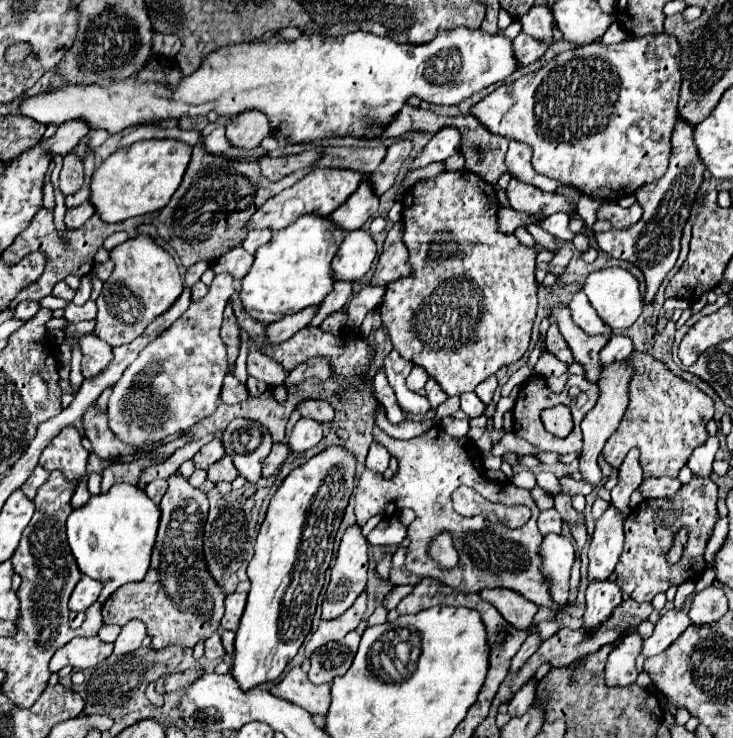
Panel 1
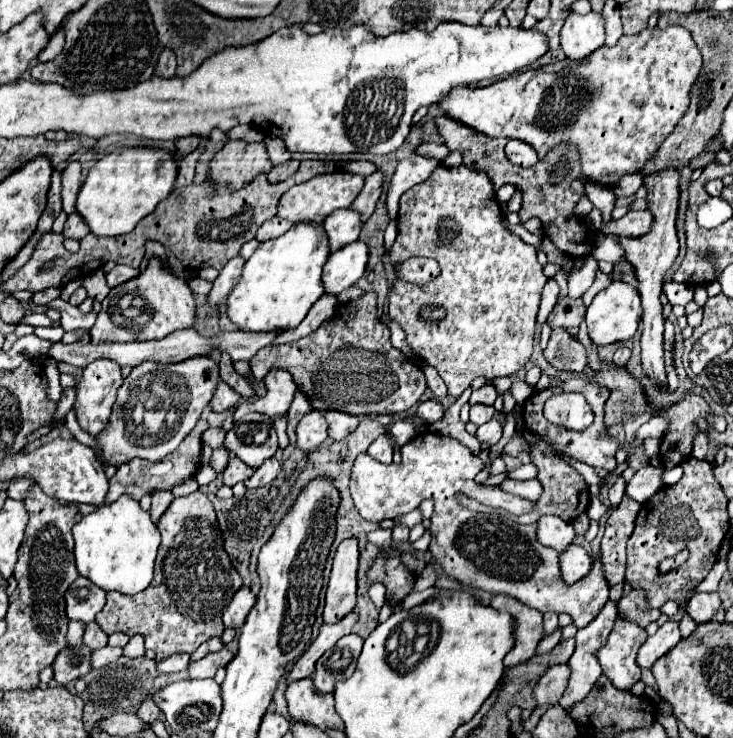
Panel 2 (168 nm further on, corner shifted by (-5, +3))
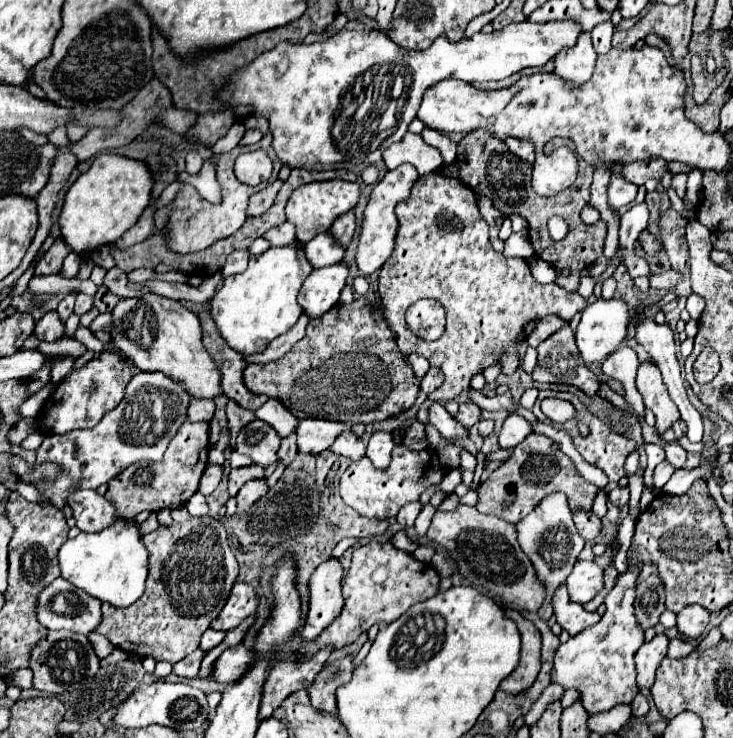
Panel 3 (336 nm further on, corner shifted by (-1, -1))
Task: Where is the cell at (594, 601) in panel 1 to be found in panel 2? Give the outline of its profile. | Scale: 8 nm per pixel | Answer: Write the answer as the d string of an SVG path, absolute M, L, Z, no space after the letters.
M607 600L605 606L599 610L597 618L593 618L593 622L589 622L589 626L585 626L585 628L581 628L581 630L577 632L577 636L575 636L575 642L577 642L575 654L573 654L573 656L569 658L569 662L567 662L569 668L571 668L569 684L567 684L567 690L563 692L563 696L561 696L561 700L559 700L559 704L561 704L563 708L569 708L571 704L583 700L583 698L591 692L591 688L593 688L593 684L597 682L597 678L601 676L601 664L597 662L597 650L605 644L605 638L609 636L609 630L613 628L615 622L617 622L617 602Z

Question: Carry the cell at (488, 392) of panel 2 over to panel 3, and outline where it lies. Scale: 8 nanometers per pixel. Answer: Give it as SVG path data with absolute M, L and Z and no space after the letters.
M469 402L469 404L461 404L459 406L459 410L457 410L457 414L453 416L463 428L471 428L475 422L479 422L481 420L481 408L477 406L477 404L473 404L473 402Z

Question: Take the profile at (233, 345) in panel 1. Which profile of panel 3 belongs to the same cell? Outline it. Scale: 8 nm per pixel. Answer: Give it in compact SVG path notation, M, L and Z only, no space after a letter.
M231 400L229 404L227 404L227 416L229 416L229 432L231 432L231 448L235 450L235 438L237 438L239 430L241 430L241 426L247 426L249 422L257 420L257 416L255 416L255 412L249 412L249 410L241 408L241 406L235 406L235 402L233 402L233 400Z

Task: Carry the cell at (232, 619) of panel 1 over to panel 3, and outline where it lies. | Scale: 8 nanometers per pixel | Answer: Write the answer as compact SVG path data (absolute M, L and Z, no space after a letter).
M235 582L227 604L219 612L219 616L211 622L213 630L233 630L237 628L247 616L255 614L259 608L259 596L255 588L247 582Z

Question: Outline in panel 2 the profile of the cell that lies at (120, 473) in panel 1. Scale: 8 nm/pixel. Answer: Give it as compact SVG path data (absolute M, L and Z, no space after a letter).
M199 420L197 426L183 438L181 446L169 454L167 458L163 458L161 462L145 462L143 458L133 458L125 464L121 464L117 468L117 474L109 480L109 492L107 492L107 498L105 498L105 504L111 504L115 502L121 494L131 494L135 500L139 500L143 494L153 494L155 490L171 490L173 484L177 484L179 480L187 478L187 476L193 476L199 468L199 456L201 456L201 434L207 430L207 420Z

